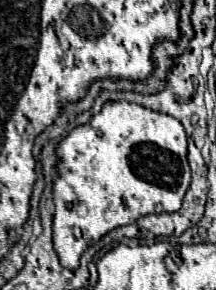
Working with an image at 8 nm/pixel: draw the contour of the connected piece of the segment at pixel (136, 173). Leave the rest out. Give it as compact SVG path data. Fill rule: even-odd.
M108 102L88 124L74 128L56 150L60 156L58 178L54 182L54 250L64 268L78 268L82 252L104 234L124 224L134 224L148 214L178 212L190 186L188 142L182 124L162 112L154 112L132 102Z

